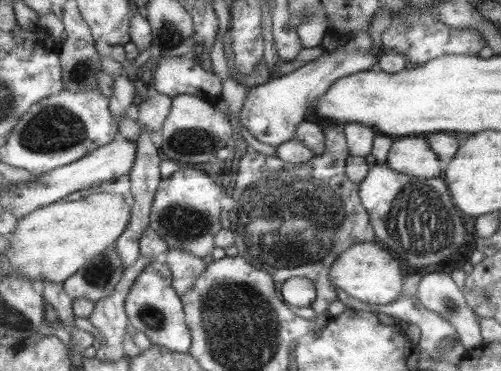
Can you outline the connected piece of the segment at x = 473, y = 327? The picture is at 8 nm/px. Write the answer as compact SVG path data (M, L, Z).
M427 273L419 283L416 296L422 305L437 313L457 328L458 338L466 351L483 344L477 315L466 303L449 273Z

